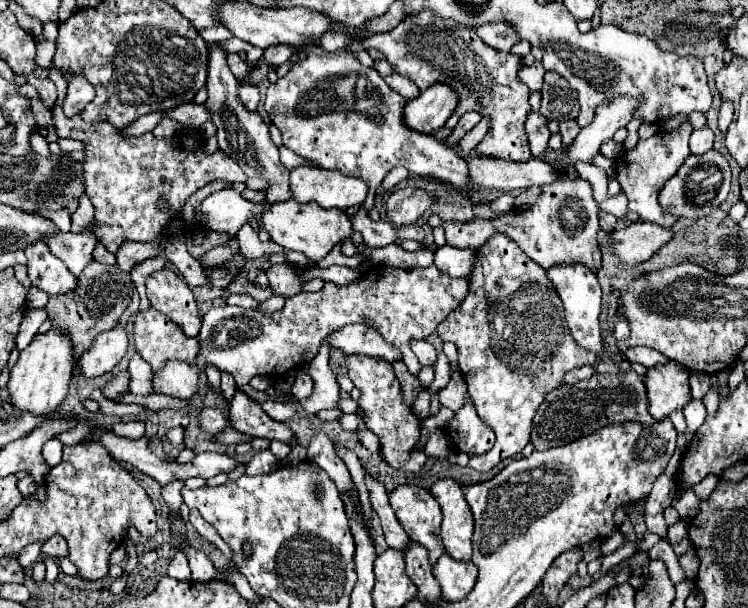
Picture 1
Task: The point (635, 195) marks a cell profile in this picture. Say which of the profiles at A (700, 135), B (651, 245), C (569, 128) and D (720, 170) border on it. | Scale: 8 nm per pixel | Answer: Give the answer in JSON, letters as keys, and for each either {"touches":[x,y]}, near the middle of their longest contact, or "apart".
{"A":{"touches":[689,141]},"B":{"touches":[654,222]},"C":"apart","D":{"touches":[662,189]}}

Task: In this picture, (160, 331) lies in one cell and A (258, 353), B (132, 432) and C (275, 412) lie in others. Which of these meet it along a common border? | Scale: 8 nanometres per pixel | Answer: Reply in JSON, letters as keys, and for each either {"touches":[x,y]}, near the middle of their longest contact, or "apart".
{"A":{"touches":[180,359]},"B":"apart","C":"apart"}

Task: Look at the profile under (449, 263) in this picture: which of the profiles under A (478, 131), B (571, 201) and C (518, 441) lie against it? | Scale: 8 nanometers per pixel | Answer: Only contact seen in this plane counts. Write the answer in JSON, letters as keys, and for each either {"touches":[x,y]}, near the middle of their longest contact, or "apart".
{"A":"apart","B":{"touches":[460,248]},"C":{"touches":[475,264]}}

